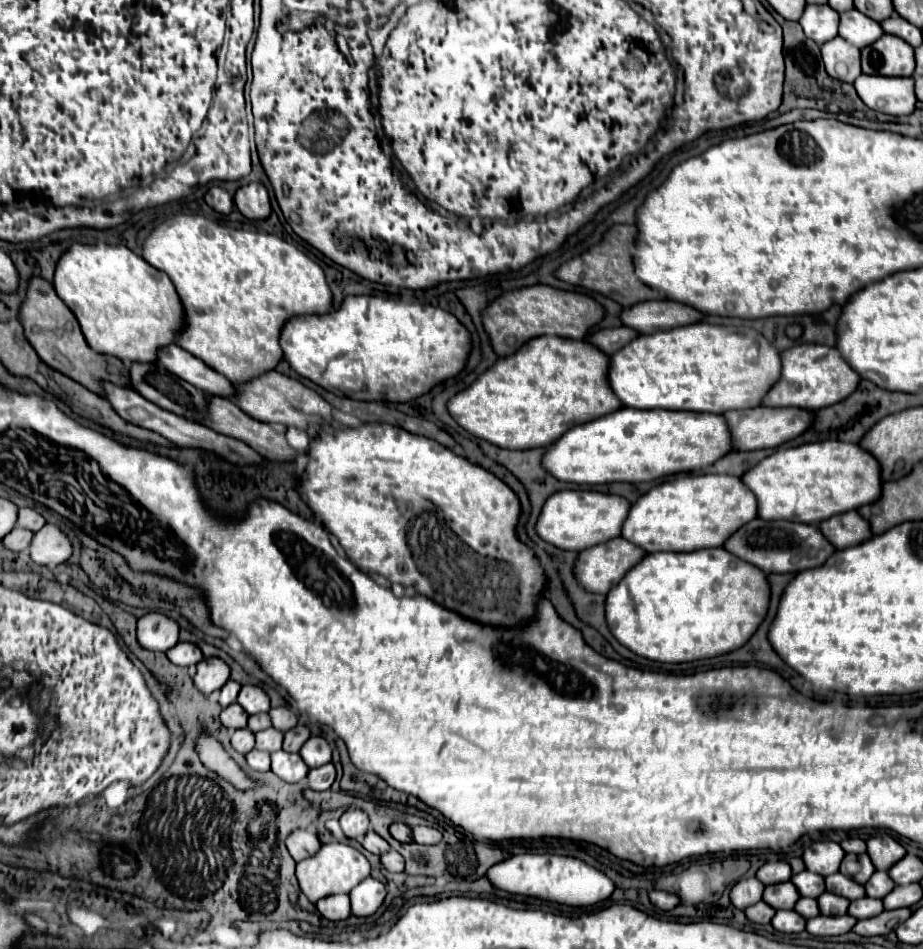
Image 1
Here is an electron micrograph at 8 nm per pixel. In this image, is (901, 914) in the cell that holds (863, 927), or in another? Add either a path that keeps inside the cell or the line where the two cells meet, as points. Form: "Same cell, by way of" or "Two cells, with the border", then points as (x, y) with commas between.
Same cell, by way of (882, 920)

